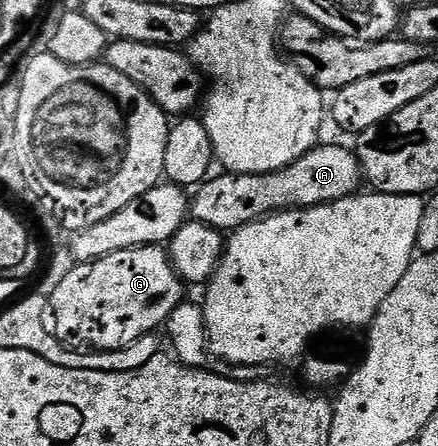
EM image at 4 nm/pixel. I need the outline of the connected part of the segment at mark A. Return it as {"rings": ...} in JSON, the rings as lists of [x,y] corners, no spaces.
{"rings":[[[326,142],[316,144],[301,158],[297,158],[297,162],[276,172],[241,174],[224,171],[222,175],[215,174],[204,180],[194,189],[195,196],[193,192],[189,200],[190,219],[216,228],[222,234],[235,232],[238,228],[244,228],[245,225],[255,220],[262,220],[272,212],[286,212],[296,208],[316,208],[322,204],[332,204],[341,198],[349,198],[360,191],[359,183],[362,185],[365,180],[363,167],[350,147],[342,148],[339,144],[326,144]]]}

